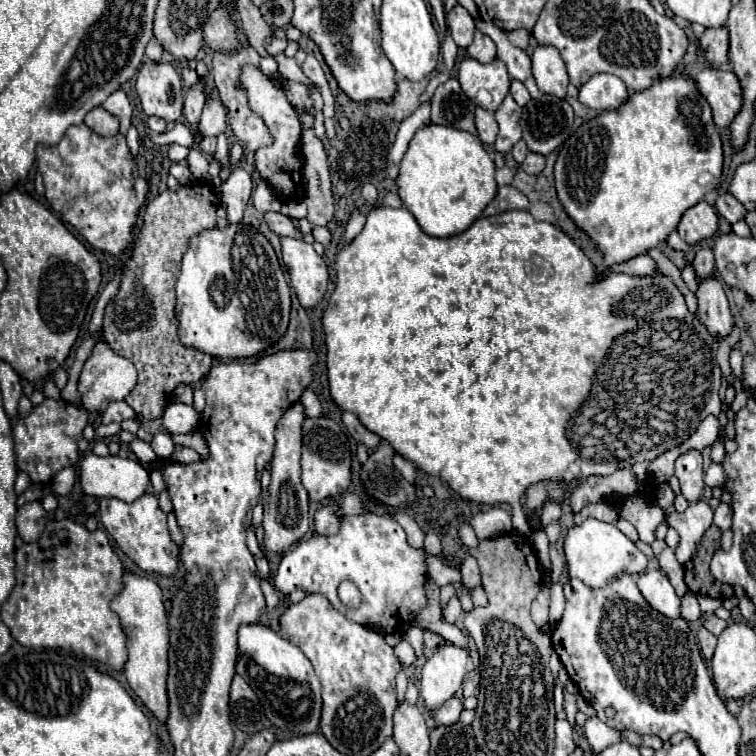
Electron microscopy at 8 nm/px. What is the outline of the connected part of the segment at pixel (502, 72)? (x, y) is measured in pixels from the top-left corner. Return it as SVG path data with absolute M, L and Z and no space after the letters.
M466 57L460 67L458 67L458 81L462 91L470 97L476 99L478 91L488 91L490 103L486 105L486 109L490 113L494 113L502 99L508 95L508 87L510 87L510 77L506 73L506 65L500 59L494 59L492 63L478 63L476 59Z

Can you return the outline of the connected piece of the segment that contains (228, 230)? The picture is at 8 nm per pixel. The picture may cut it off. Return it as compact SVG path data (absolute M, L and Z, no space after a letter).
M236 223L226 225L224 229L212 227L192 237L182 257L182 271L175 290L180 341L212 357L252 357L286 333L290 315L290 289L286 289L286 279L278 259L268 259L264 247L258 241L256 231L250 225Z

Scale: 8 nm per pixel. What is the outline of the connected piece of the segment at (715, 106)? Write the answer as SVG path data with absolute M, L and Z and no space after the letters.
M706 67L696 73L696 85L712 107L714 123L718 127L730 127L744 103L742 87L736 75L732 71Z

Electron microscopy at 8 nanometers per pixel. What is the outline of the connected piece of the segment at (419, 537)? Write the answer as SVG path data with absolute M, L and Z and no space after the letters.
M394 513L392 515L402 527L404 527L404 531L406 531L406 537L408 537L408 543L412 545L412 547L416 547L416 549L422 549L424 547L424 531L420 529L420 525L410 517L410 515L406 515L406 513Z

